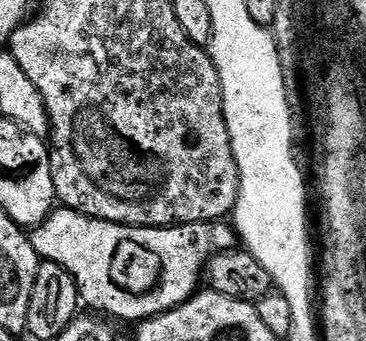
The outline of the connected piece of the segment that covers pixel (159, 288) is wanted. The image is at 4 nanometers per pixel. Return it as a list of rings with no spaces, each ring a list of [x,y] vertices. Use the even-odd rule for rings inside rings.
[[[66,208],[52,210],[40,226],[30,231],[29,237],[42,261],[61,264],[73,276],[80,303],[91,309],[88,311],[132,324],[155,318],[194,298],[207,261],[237,246],[235,227],[227,220],[181,222],[177,226],[122,226]]]

